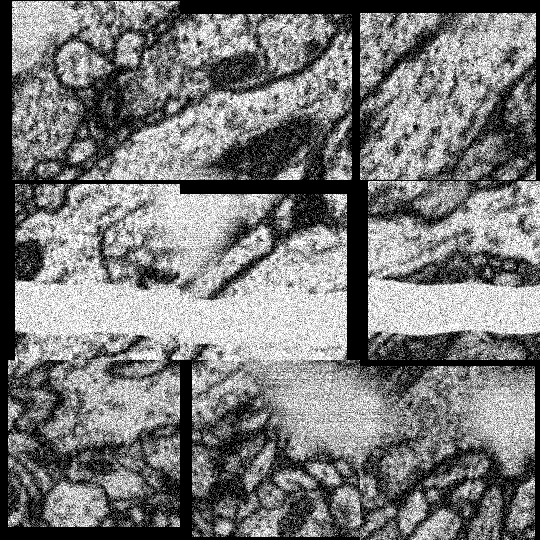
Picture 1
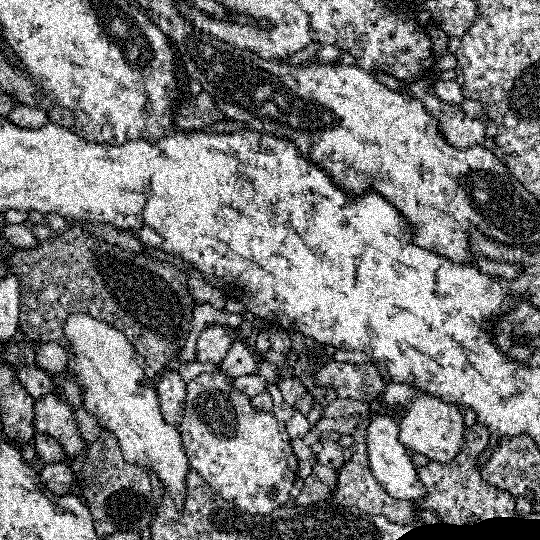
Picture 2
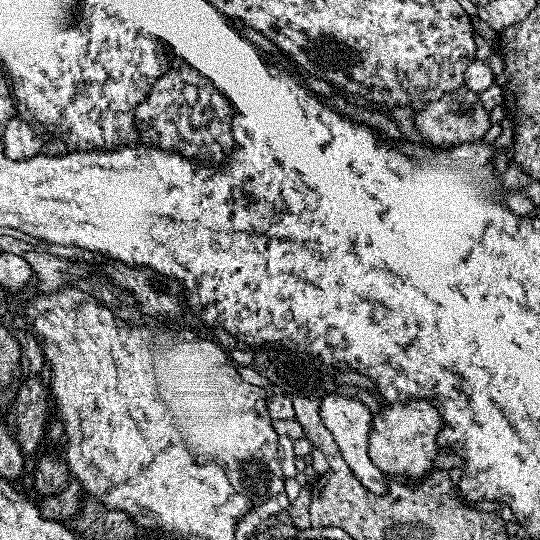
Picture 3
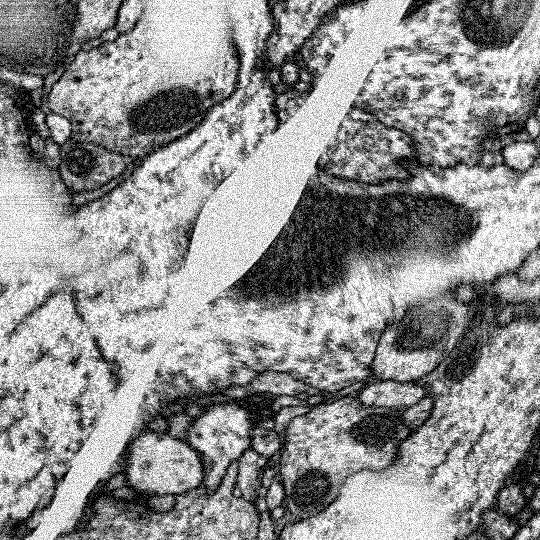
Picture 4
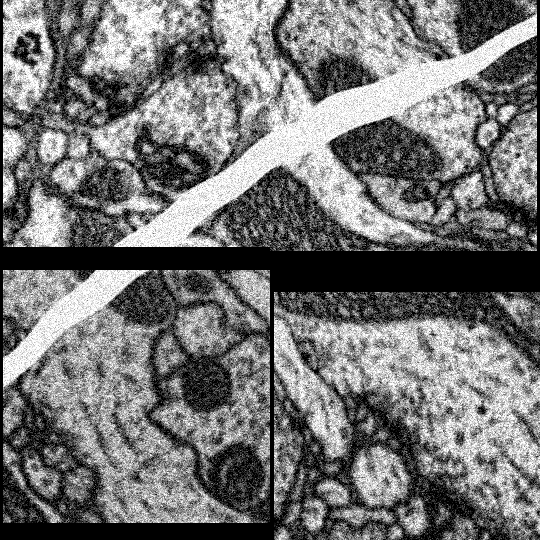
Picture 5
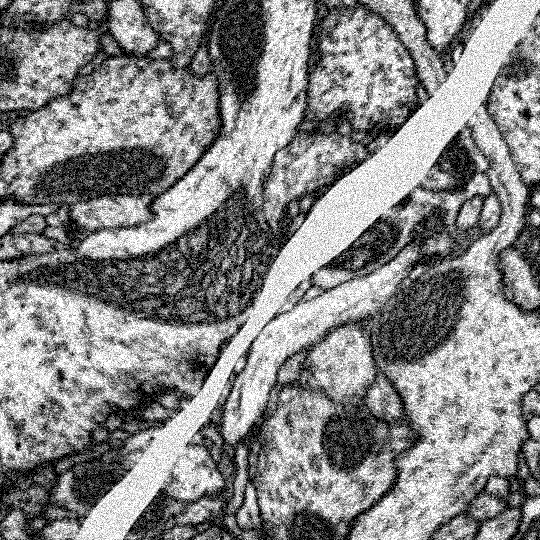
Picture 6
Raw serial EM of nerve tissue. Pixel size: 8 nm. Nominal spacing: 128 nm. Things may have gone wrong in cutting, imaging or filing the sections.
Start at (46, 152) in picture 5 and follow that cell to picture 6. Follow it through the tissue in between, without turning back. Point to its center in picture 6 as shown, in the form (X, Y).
(491, 212)

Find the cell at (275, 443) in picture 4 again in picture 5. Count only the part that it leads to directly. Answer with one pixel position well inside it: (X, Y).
(335, 493)

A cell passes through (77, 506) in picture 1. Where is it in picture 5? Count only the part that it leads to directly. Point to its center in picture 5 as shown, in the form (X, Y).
(381, 479)

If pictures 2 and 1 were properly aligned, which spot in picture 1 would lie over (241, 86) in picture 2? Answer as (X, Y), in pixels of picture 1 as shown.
(257, 160)

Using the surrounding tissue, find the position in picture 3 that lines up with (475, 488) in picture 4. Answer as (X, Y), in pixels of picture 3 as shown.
(94, 453)

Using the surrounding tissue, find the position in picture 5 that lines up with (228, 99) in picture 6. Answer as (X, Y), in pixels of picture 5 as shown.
(285, 1)

